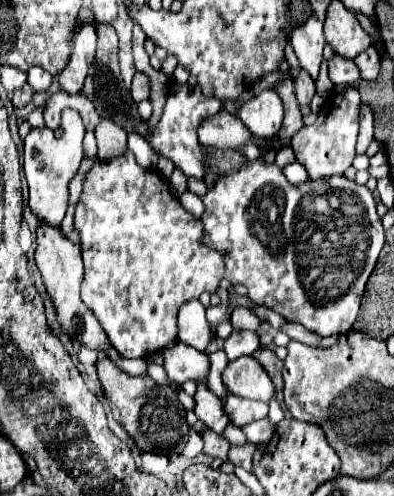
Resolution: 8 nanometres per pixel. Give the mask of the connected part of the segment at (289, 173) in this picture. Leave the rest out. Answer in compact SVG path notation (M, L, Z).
M298 161L290 163L288 167L284 167L284 175L286 175L286 179L292 185L304 185L308 181L308 173L306 173L306 169Z

